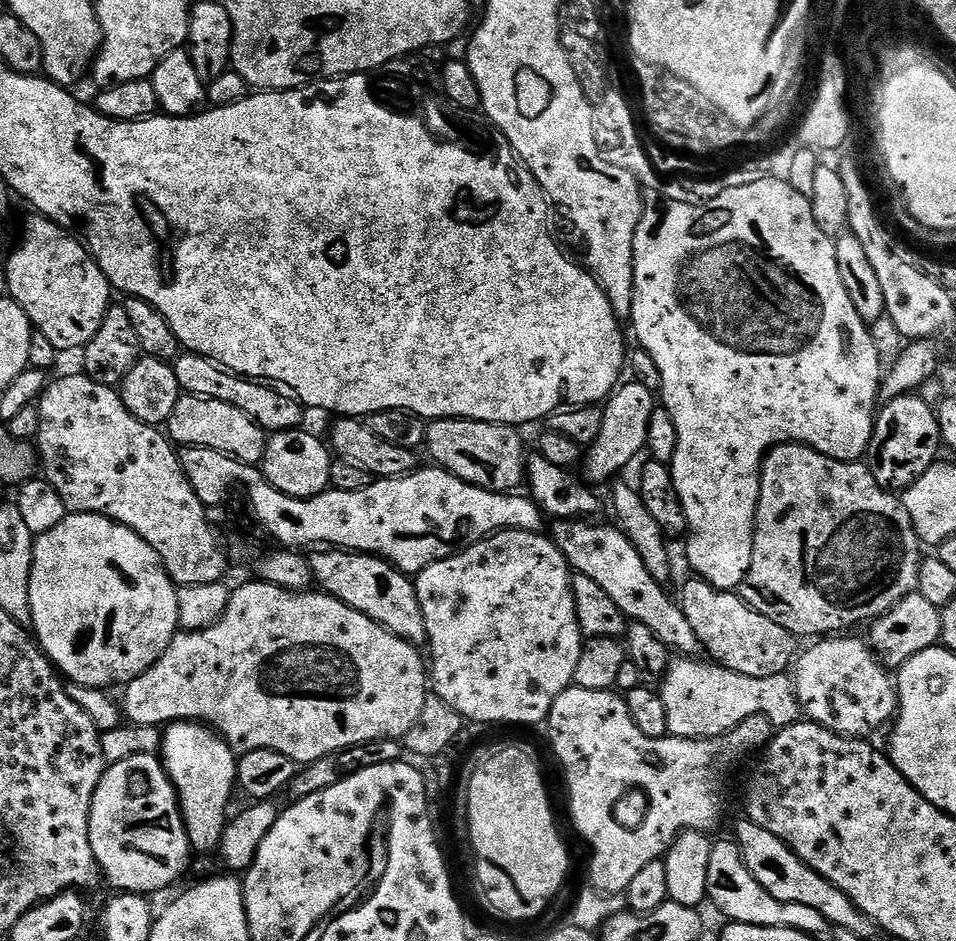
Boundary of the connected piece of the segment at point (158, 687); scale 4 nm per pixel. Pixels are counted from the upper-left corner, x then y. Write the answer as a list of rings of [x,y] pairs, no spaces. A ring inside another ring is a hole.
[[[263,582],[256,584],[244,584],[241,588],[231,589],[228,605],[218,622],[214,622],[208,628],[197,632],[177,631],[176,636],[166,646],[166,654],[150,666],[138,678],[134,678],[123,689],[122,712],[129,725],[136,728],[155,728],[174,724],[178,720],[190,720],[203,722],[211,726],[224,741],[231,746],[232,751],[237,754],[253,752],[254,750],[274,750],[286,758],[290,758],[297,766],[313,764],[318,758],[329,756],[335,752],[341,752],[347,748],[353,748],[366,742],[375,740],[399,740],[418,722],[418,714],[422,714],[422,706],[428,701],[430,695],[430,672],[426,667],[426,660],[420,657],[421,649],[403,640],[401,636],[395,636],[390,630],[383,628],[378,622],[366,618],[358,610],[346,606],[338,598],[325,594],[320,590],[309,590],[306,592],[291,592],[282,586],[274,586]]]

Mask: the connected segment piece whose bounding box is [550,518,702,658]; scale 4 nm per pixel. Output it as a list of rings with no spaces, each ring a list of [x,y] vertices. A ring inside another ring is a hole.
[[[584,518],[570,520],[557,519],[550,531],[550,539],[558,546],[560,553],[566,558],[568,567],[573,573],[581,572],[586,578],[591,578],[622,610],[622,614],[629,621],[650,626],[654,634],[658,634],[660,641],[673,653],[684,658],[696,658],[702,649],[698,642],[698,634],[686,622],[686,614],[680,609],[675,599],[668,597],[668,588],[659,584],[646,570],[646,562],[642,562],[642,554],[634,550],[634,542],[626,538],[626,534],[619,527],[607,528],[600,522],[589,522]]]

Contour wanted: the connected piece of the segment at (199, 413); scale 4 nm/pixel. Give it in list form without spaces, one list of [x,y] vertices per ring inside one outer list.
[[[181,395],[178,406],[174,406],[174,414],[170,414],[166,425],[166,435],[173,445],[189,448],[190,446],[206,446],[210,450],[218,450],[227,456],[233,456],[238,462],[259,465],[264,459],[264,451],[268,445],[268,436],[242,410],[230,406],[226,402],[208,400],[204,396]]]

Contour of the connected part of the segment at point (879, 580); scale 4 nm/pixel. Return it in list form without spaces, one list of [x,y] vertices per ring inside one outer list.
[[[778,444],[760,465],[760,505],[756,511],[756,529],[754,530],[754,554],[750,558],[750,570],[738,595],[758,614],[766,614],[770,622],[778,622],[782,630],[791,636],[816,636],[812,638],[828,638],[833,634],[844,634],[847,628],[856,628],[859,624],[871,625],[872,621],[884,616],[892,608],[898,606],[906,597],[913,595],[919,586],[919,570],[922,563],[922,545],[914,526],[910,522],[910,514],[906,510],[903,499],[895,491],[883,488],[874,478],[874,474],[864,462],[835,460],[807,444]]]

